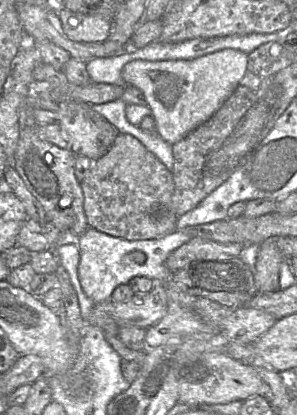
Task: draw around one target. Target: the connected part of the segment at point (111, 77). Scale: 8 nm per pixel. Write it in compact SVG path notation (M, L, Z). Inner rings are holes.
M130 51L119 55L93 58L86 61L86 70L92 83L106 83L119 86L132 86L122 78L123 67L131 61Z

